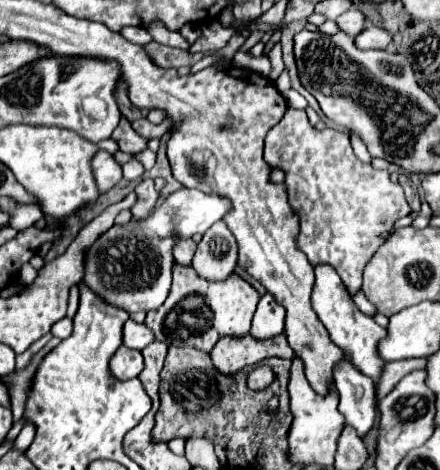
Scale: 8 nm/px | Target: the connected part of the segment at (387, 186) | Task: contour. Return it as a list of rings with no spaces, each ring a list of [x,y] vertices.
[[[288,108],[284,118],[268,132],[264,160],[272,168],[280,168],[286,176],[284,184],[288,192],[288,202],[294,214],[300,218],[300,232],[296,238],[298,248],[308,256],[312,266],[330,264],[342,278],[348,294],[354,296],[362,286],[364,266],[392,234],[396,220],[410,214],[410,206],[406,202],[402,186],[390,180],[388,170],[376,170],[372,168],[372,164],[360,162],[352,152],[350,138],[346,132],[334,128],[316,130],[314,126],[310,126],[306,112],[294,108]]]

